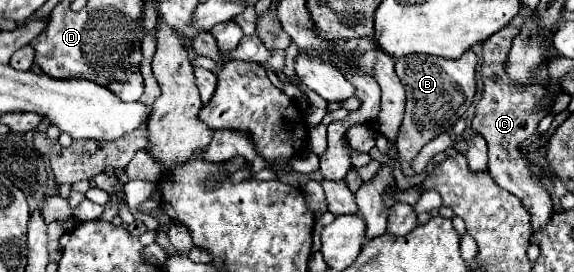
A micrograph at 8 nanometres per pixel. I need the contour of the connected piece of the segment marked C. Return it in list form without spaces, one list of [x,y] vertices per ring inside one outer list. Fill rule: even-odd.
[[[509,25],[509,27],[503,27],[499,33],[491,35],[487,41],[483,41],[483,59],[481,59],[483,95],[475,107],[473,131],[481,133],[489,145],[489,175],[501,189],[507,189],[509,193],[517,195],[523,201],[523,205],[531,213],[533,231],[537,231],[539,227],[543,227],[549,221],[549,217],[553,213],[553,203],[551,203],[549,193],[531,175],[527,161],[523,161],[519,143],[537,135],[537,125],[545,115],[551,113],[557,93],[549,87],[551,77],[547,73],[547,65],[543,65],[543,69],[539,69],[539,73],[535,73],[535,85],[531,85],[531,89],[519,89],[515,85],[515,81],[511,81],[511,77],[507,77],[505,61],[507,61],[507,53],[509,53],[511,43],[517,37],[517,33],[519,33],[519,27]]]

